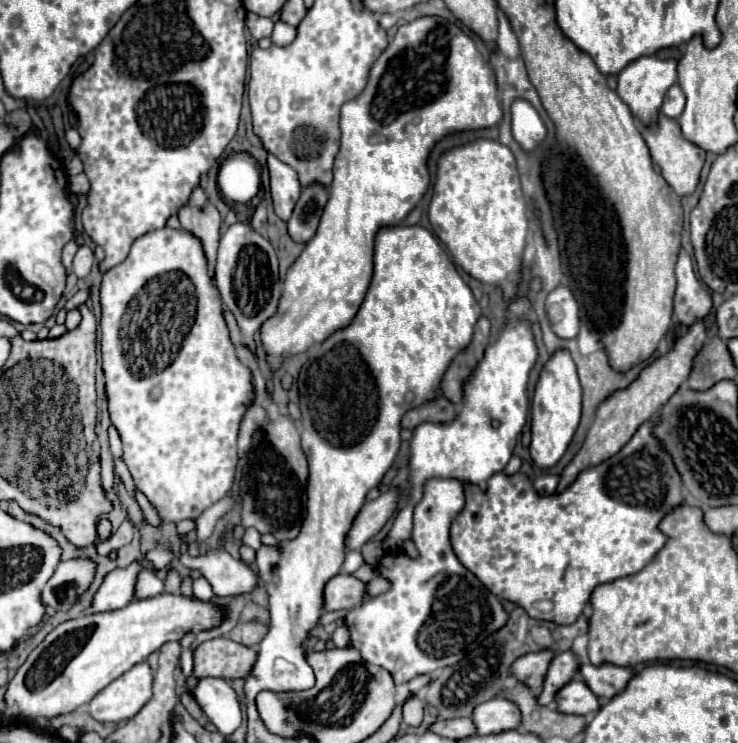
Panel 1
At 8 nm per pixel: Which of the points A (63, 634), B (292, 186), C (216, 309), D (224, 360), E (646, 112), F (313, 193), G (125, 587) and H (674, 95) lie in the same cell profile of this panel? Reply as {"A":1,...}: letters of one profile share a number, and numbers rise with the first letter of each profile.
{"A":1,"B":2,"C":3,"D":3,"E":4,"F":5,"G":6,"H":7}

